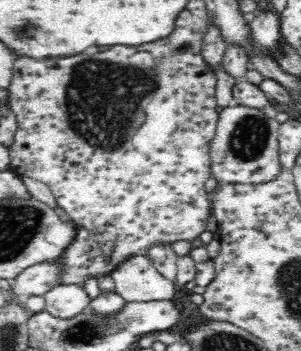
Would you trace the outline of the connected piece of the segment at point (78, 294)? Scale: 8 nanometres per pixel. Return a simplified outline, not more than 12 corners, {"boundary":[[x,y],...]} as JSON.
{"boundary":[[59,282],[44,309],[68,318],[90,305],[82,284]]}

